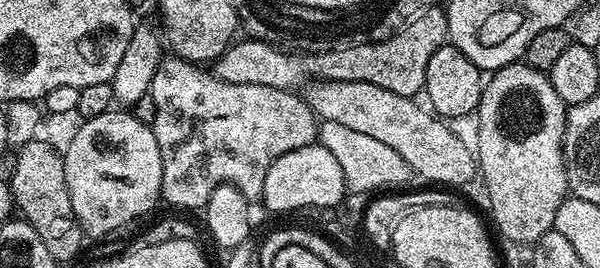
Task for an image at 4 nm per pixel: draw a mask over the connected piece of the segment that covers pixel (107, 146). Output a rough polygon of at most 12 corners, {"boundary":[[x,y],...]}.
{"boundary":[[132,111],[84,121],[63,150],[92,239],[161,200],[162,155]]}

